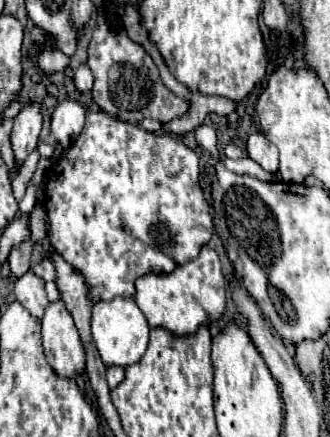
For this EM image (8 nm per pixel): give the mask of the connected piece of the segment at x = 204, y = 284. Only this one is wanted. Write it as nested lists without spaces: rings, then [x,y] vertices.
[[[204,247],[196,259],[178,265],[170,275],[150,273],[140,277],[136,281],[134,301],[152,329],[166,329],[174,337],[190,337],[198,327],[210,327],[212,323],[222,321],[226,309],[226,279],[216,251]]]

